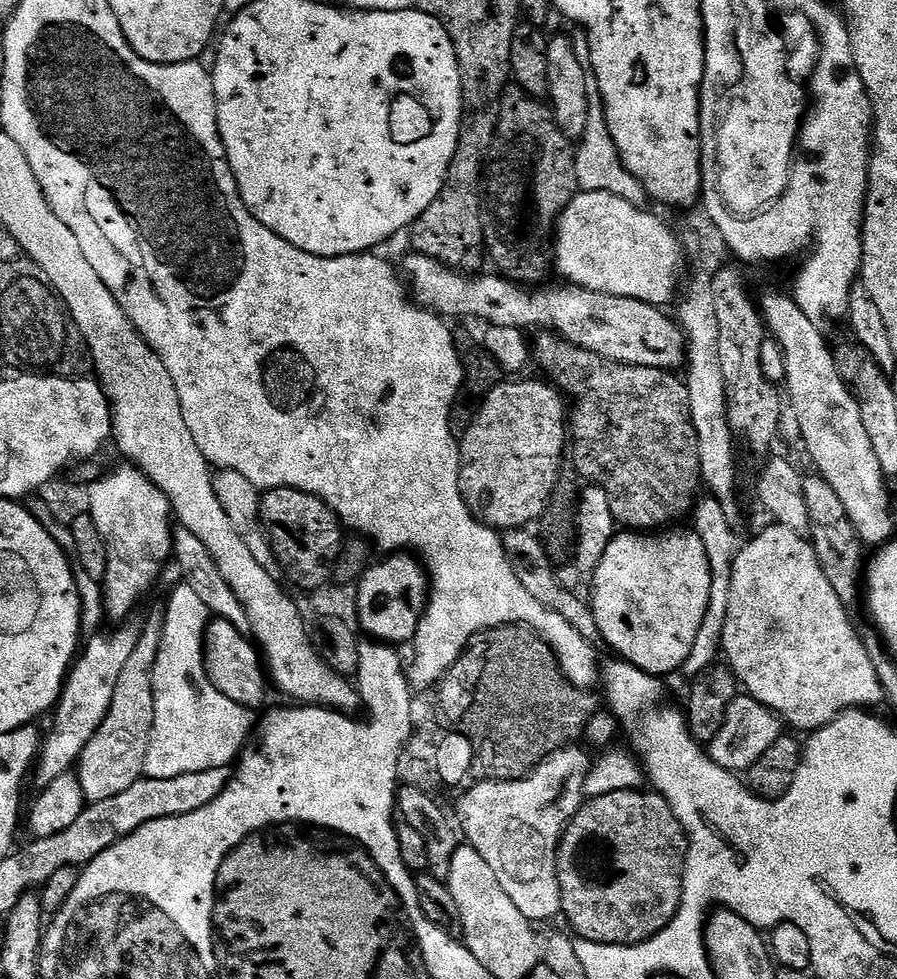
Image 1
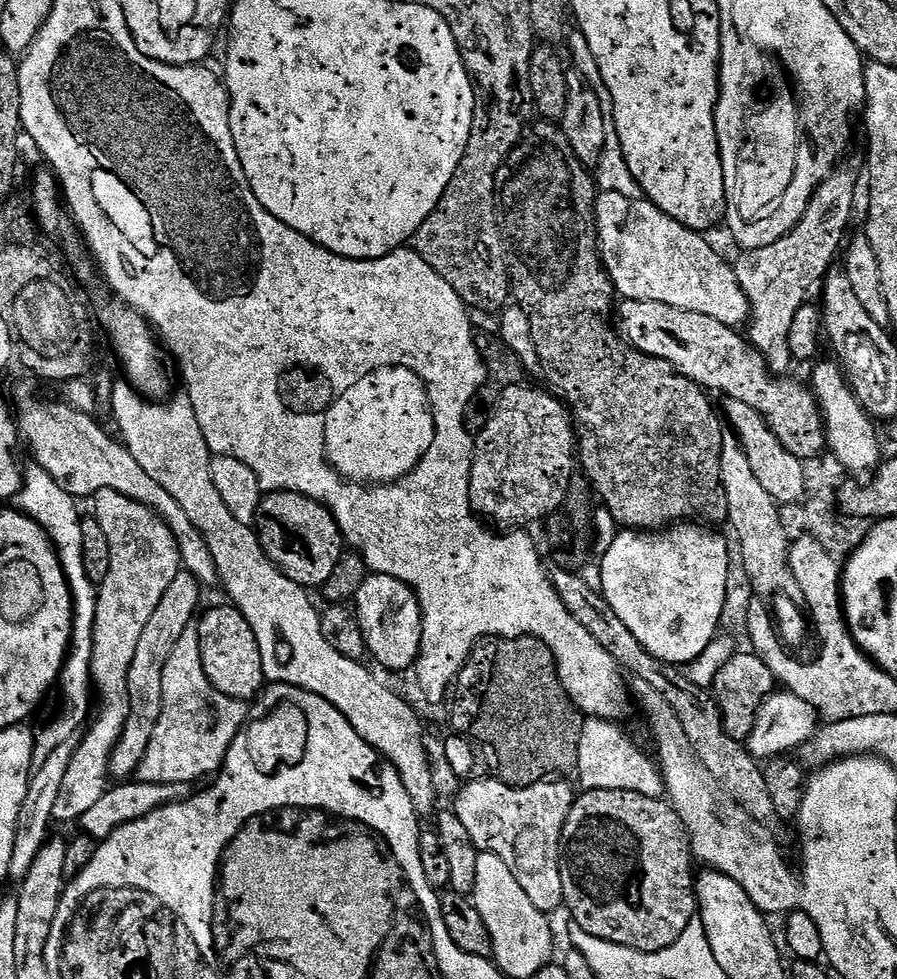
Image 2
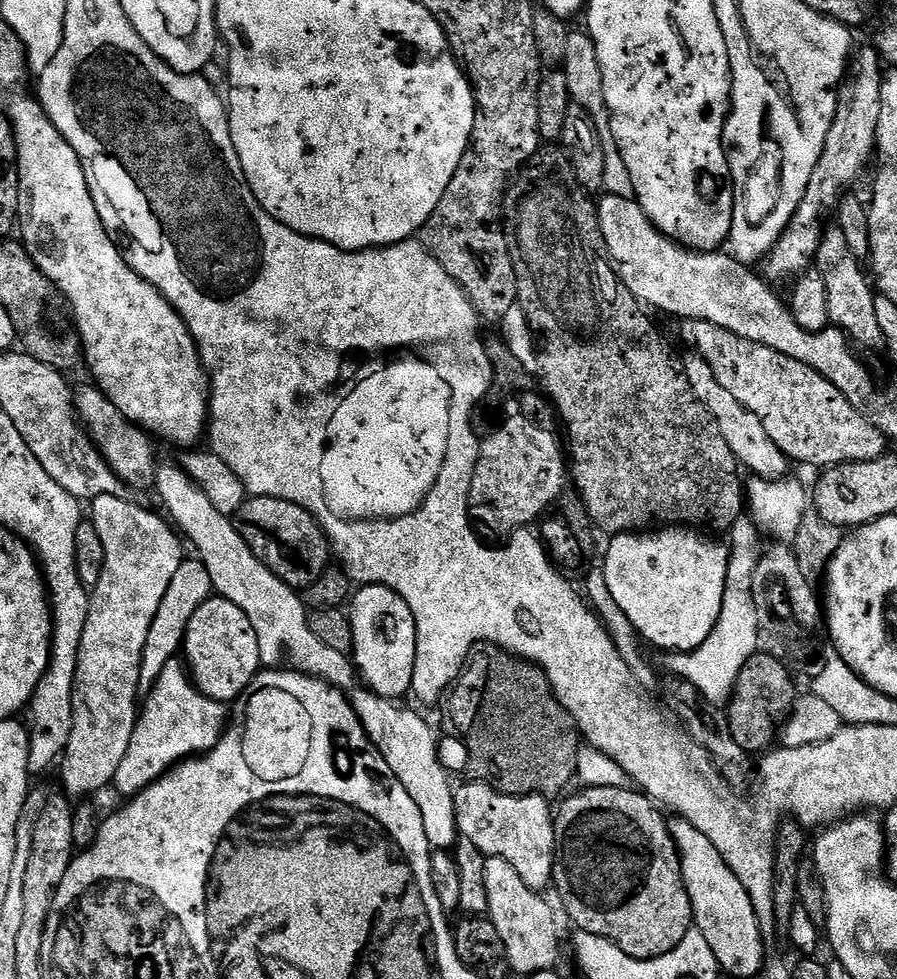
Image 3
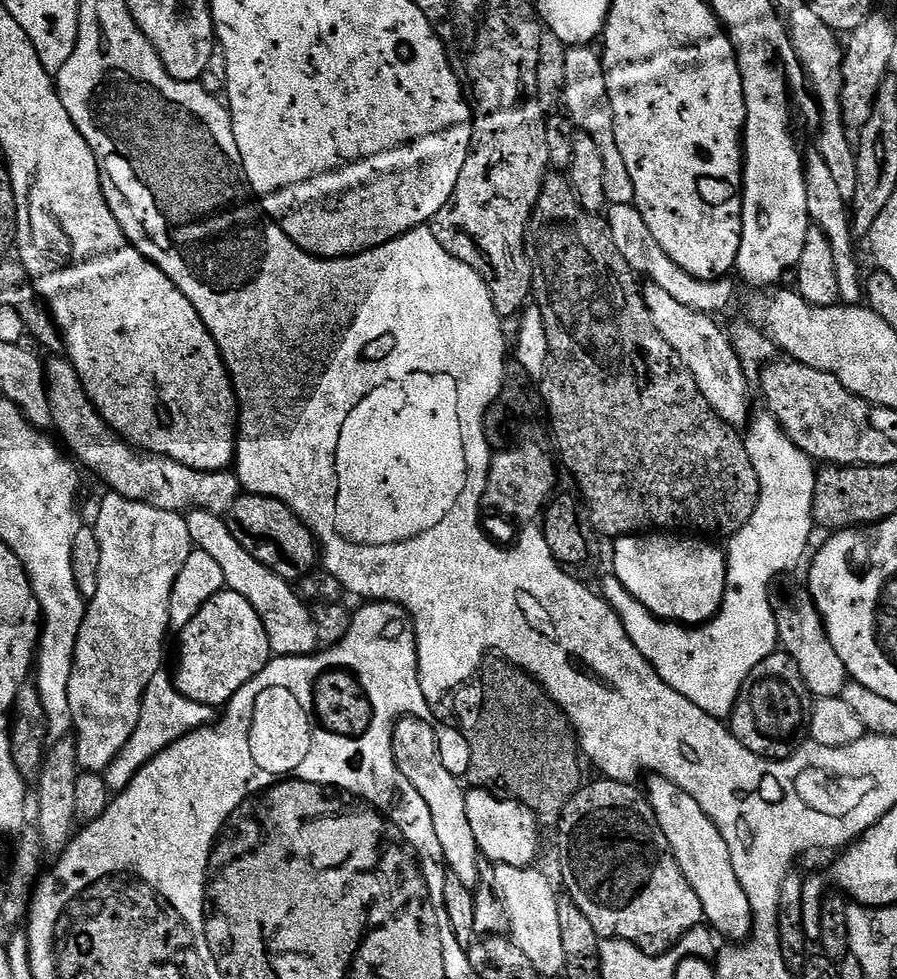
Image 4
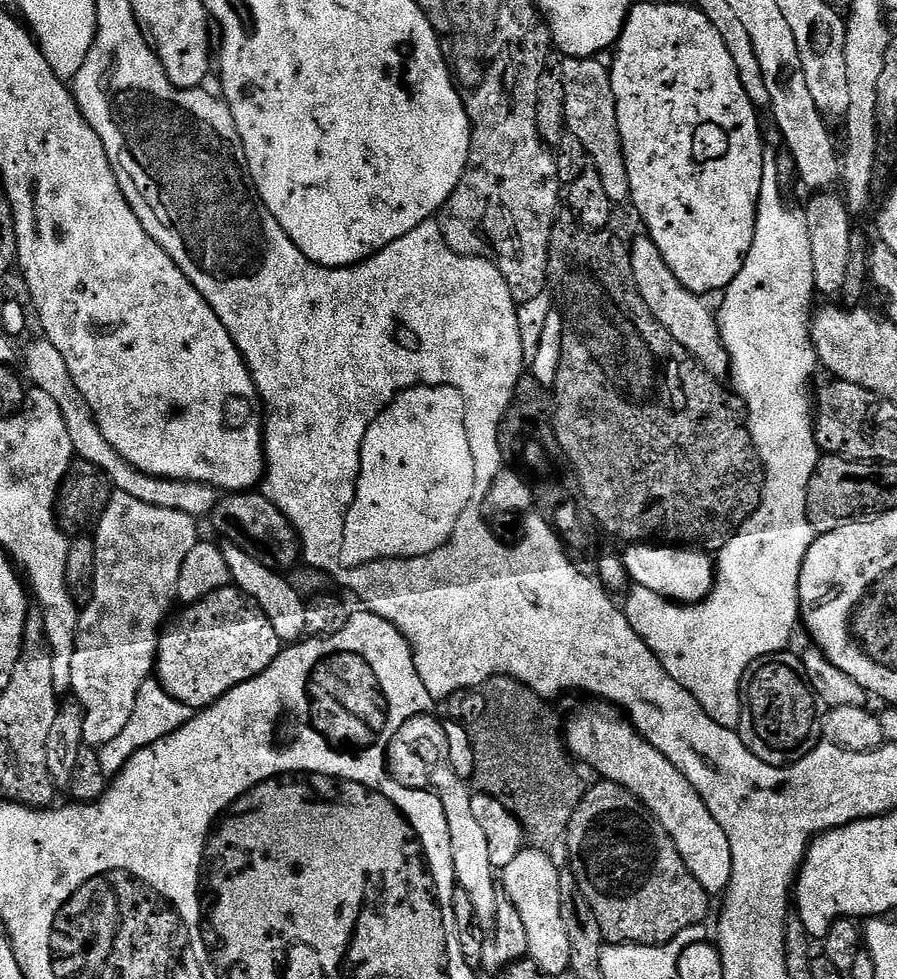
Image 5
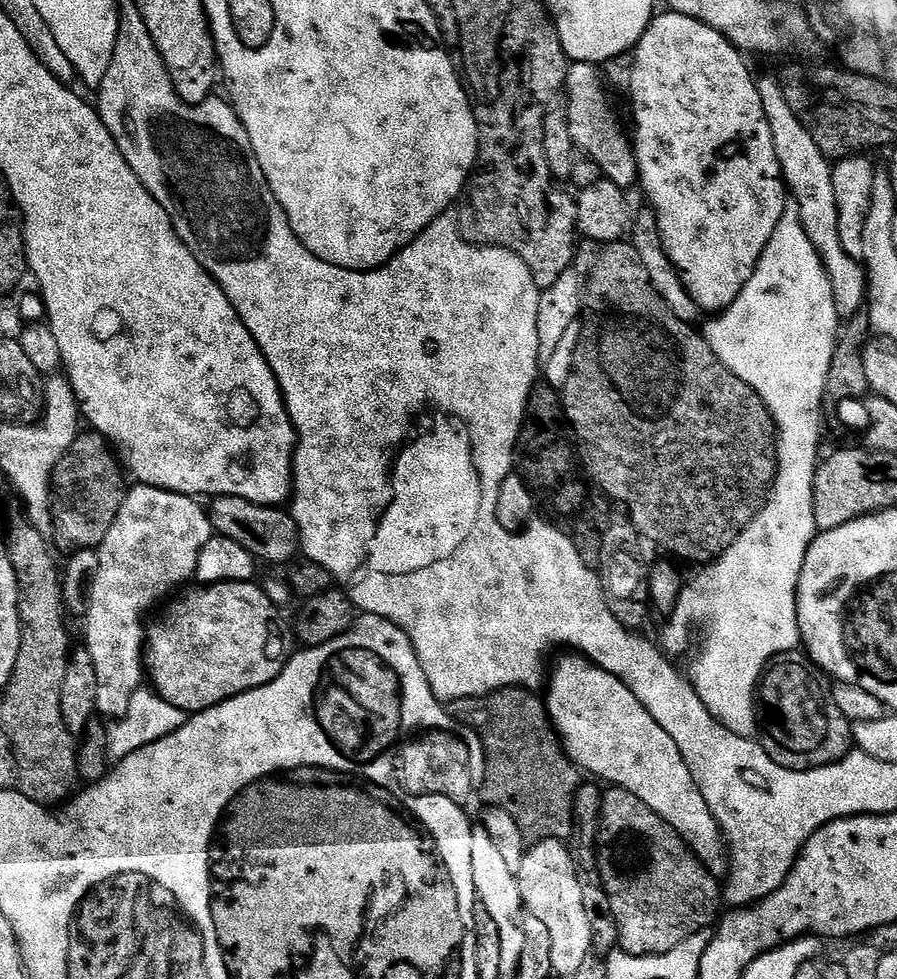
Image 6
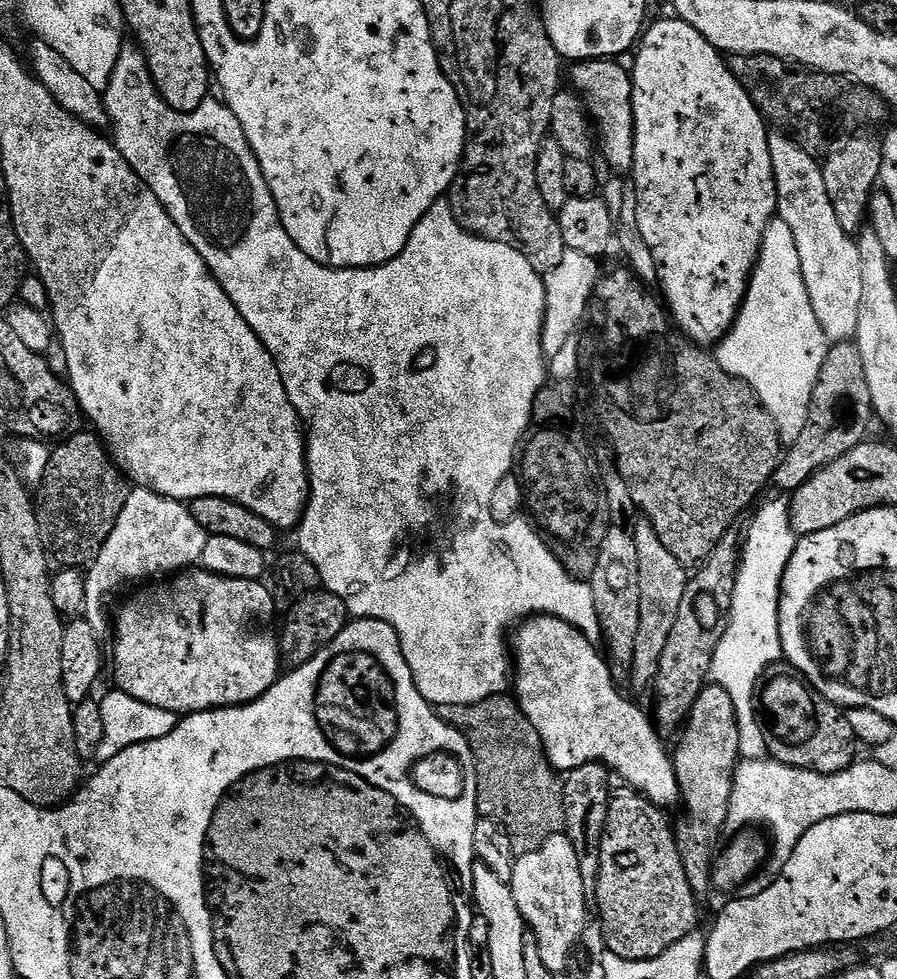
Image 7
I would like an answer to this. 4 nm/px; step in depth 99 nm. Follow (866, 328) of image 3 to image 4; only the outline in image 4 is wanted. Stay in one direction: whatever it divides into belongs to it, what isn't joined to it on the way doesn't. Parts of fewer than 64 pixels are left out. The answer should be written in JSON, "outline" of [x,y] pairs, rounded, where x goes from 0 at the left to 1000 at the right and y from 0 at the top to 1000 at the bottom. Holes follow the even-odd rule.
{"outline":[[[913,154],[897,160],[896,185],[900,188],[900,215],[902,224],[918,237],[926,249],[933,276],[934,294],[938,307],[946,313],[960,309],[963,304],[963,286],[957,280],[957,270],[952,257],[953,244],[950,239],[949,218],[945,206],[935,195],[934,186],[930,183],[929,175],[921,168],[920,161]]]}

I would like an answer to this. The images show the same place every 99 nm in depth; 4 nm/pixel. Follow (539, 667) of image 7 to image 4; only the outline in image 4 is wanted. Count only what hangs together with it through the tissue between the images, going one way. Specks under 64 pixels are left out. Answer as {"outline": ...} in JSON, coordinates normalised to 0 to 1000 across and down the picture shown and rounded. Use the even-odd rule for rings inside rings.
{"outline":[[[724,797],[727,798],[722,801],[721,820],[725,822],[726,832],[742,852],[765,901],[778,913],[786,941],[804,957],[813,956],[816,959],[813,961],[833,961],[838,954],[836,921],[832,917],[832,909],[827,909],[827,901],[823,901],[823,893],[818,893],[814,868],[800,844],[786,831],[783,823],[778,823],[776,816],[765,811],[765,807],[760,807],[753,797]]]}

